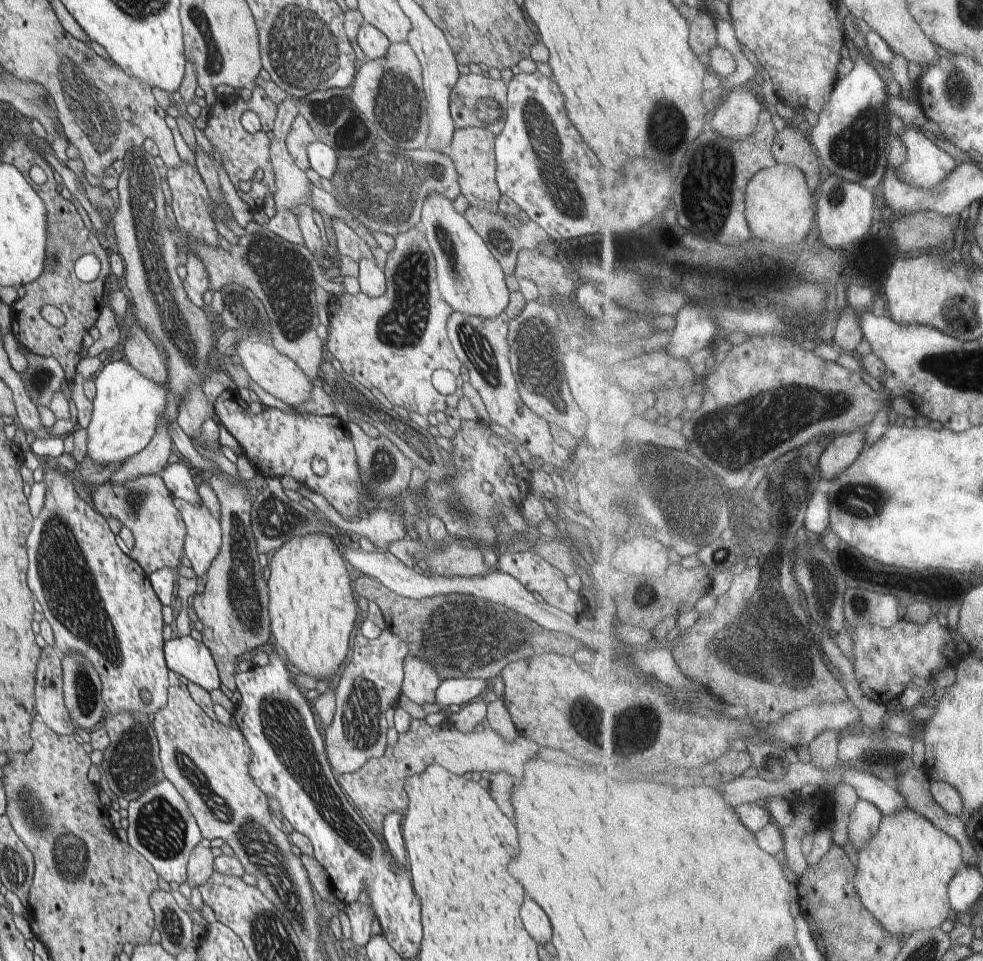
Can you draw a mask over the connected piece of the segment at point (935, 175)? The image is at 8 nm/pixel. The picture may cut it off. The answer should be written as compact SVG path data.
M911 128L902 137L910 150L910 158L899 176L914 186L932 190L961 165L938 142L928 138L922 128Z

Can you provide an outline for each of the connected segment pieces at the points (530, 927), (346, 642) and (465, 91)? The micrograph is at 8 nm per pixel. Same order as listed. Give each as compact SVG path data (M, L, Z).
M528 893L524 895L524 902L522 902L522 908L520 908L520 916L524 928L537 944L544 945L552 942L553 930L550 919L546 916L544 910L534 902L534 899L528 896Z
M324 531L294 536L269 556L268 564L271 572L267 582L270 630L276 648L284 651L290 664L303 674L317 679L332 678L346 660L348 648L351 647L350 632L354 629L357 617L357 595L345 566L346 559L342 556L339 538Z
M460 74L457 83L450 93L450 117L457 129L466 127L482 127L499 135L506 122L507 84L502 79L495 80L488 76Z

